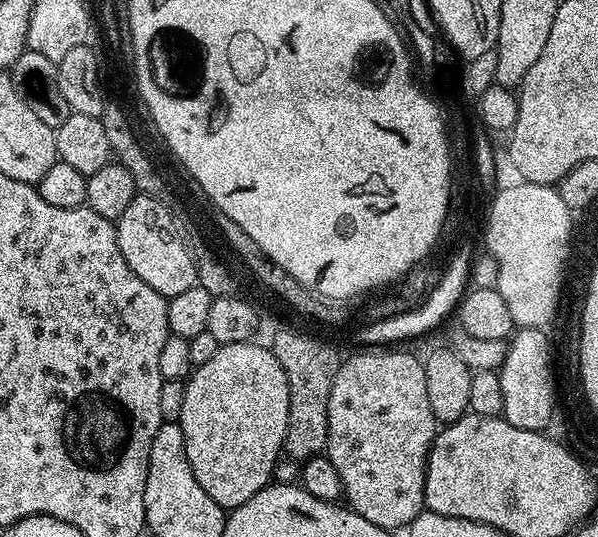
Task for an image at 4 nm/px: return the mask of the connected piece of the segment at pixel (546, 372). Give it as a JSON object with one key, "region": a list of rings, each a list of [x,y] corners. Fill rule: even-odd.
{"region":[[[524,327],[510,336],[507,356],[499,367],[501,394],[505,396],[502,418],[517,429],[548,430],[555,415],[555,371],[551,368],[553,351],[549,347],[547,331],[537,327]]]}

